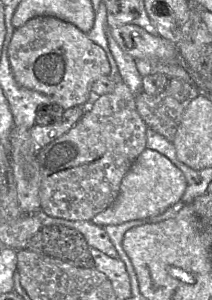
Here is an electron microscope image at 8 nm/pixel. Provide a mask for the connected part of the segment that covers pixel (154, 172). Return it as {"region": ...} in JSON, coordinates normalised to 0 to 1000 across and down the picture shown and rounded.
{"region":[[[689,493],[580,590],[547,667],[429,737],[495,757],[755,717],[854,667],[877,623],[868,580],[797,527],[745,503]]]}

